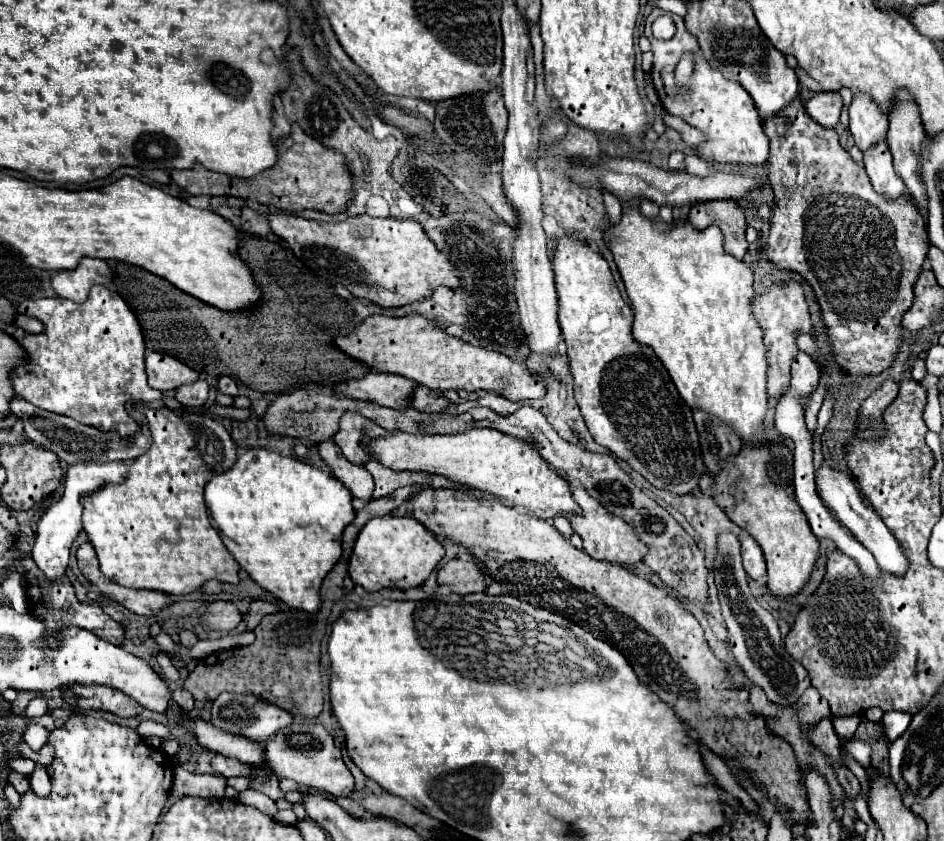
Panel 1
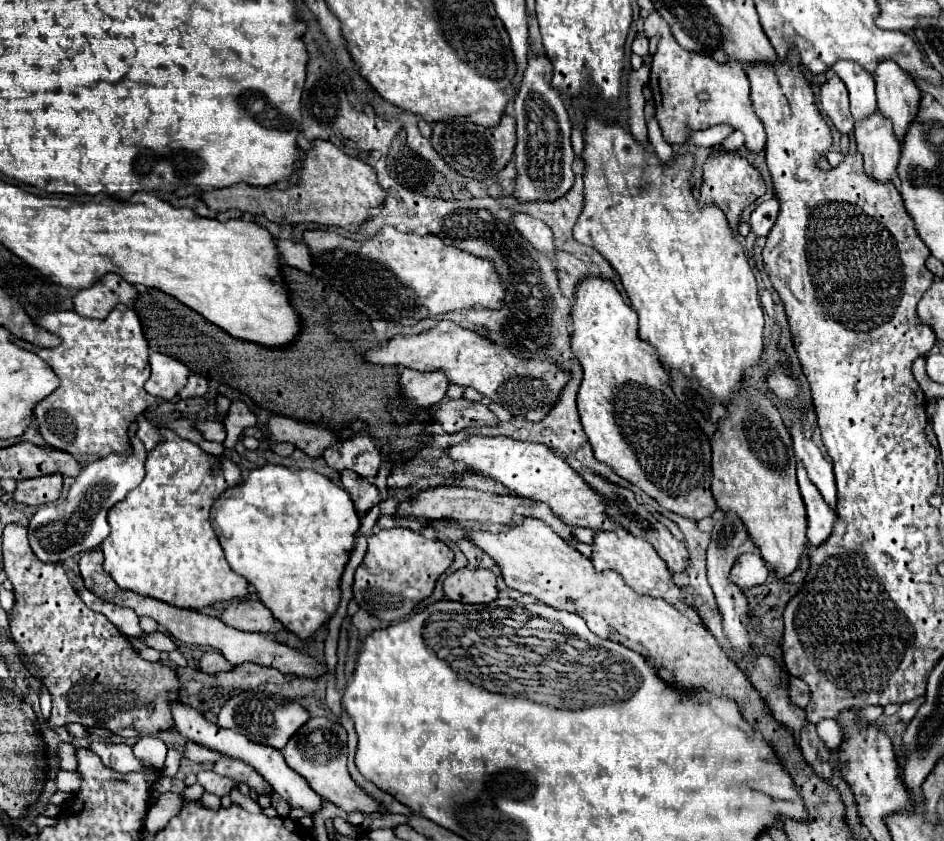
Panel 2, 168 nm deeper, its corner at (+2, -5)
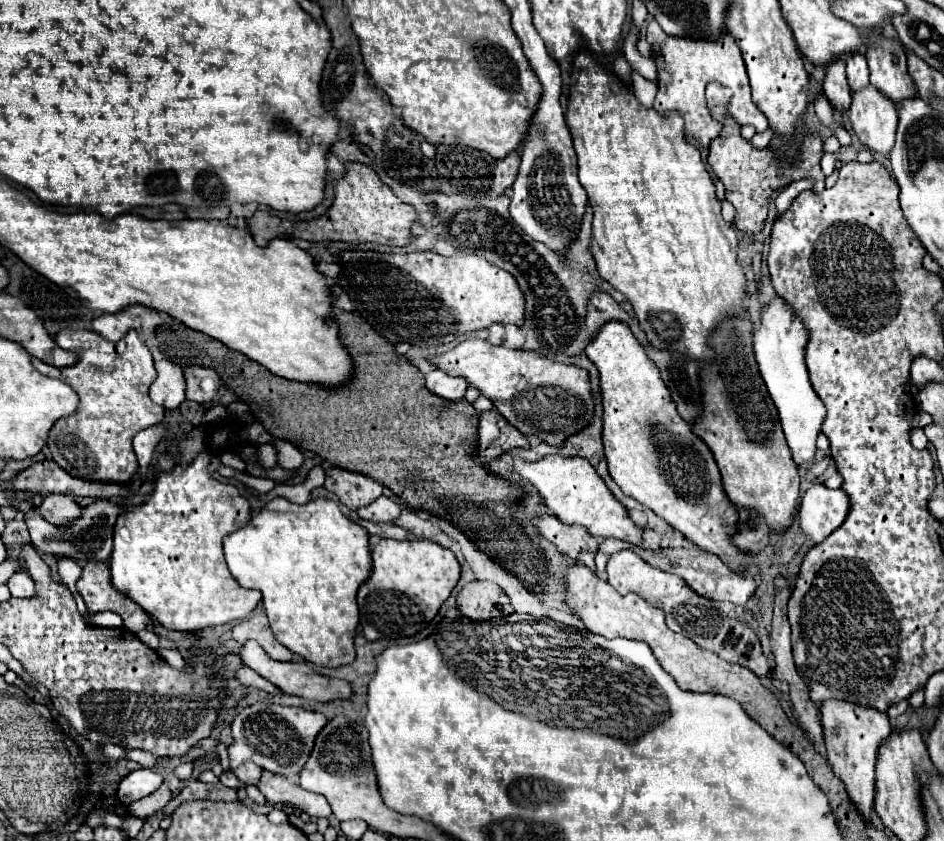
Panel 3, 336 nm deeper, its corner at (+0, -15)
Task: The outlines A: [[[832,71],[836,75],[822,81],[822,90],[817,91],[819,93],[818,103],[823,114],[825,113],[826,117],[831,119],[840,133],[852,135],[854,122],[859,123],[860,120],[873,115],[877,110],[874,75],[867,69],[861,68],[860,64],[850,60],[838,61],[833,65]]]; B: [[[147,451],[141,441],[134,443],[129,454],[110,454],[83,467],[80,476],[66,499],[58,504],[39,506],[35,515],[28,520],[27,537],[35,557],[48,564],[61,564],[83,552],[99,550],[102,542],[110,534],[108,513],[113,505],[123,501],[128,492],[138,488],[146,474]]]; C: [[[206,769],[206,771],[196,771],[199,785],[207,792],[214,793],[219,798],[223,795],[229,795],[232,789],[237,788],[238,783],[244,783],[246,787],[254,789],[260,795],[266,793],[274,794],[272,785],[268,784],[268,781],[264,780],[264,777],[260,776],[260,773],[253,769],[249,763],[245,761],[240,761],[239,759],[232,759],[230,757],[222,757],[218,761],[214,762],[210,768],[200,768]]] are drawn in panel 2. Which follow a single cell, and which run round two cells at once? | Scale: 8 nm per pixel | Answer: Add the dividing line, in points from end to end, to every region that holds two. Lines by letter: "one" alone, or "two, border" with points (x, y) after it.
A: two, border (835, 75), (841, 79), (847, 88), (848, 106), (854, 121)
B: one
C: two, border (209, 768), (218, 774), (230, 776), (237, 783)

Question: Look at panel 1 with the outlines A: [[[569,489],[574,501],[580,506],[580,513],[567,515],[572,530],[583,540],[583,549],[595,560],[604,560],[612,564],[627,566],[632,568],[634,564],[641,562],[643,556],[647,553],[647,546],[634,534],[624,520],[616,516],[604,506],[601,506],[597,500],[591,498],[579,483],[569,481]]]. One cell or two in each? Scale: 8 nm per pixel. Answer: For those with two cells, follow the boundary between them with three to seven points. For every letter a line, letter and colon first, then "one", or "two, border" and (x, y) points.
A: one

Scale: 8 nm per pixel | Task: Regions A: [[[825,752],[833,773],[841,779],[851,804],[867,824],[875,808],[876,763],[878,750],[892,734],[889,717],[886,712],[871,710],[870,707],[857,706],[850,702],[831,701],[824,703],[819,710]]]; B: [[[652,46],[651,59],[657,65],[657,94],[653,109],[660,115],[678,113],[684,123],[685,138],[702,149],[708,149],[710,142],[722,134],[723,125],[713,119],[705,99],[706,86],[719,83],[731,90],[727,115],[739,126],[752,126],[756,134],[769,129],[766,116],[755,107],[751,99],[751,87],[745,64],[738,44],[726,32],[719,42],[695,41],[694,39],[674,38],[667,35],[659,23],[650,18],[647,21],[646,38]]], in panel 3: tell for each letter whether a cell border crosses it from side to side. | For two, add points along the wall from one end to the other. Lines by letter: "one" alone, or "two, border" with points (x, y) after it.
A: one
B: one

